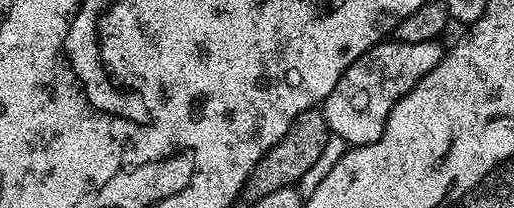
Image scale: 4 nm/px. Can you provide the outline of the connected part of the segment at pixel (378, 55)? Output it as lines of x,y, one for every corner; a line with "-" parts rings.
383,40
364,52
364,56
342,73
336,88
332,88
320,107
331,135
344,139
350,146
367,146
380,140
384,136
386,117
395,104
440,64
444,53
442,44
438,40
424,44

